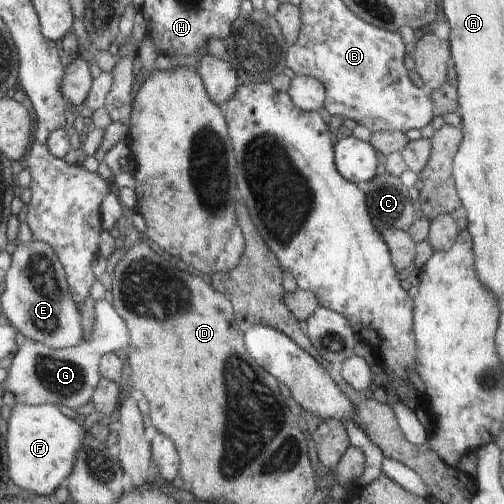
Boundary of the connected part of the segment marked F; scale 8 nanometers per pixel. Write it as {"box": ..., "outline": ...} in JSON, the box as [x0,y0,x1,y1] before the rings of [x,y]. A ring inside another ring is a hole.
{"box":[8,404,84,496],"outline":[[[16,404],[8,420],[8,475],[16,486],[37,496],[53,496],[60,484],[70,478],[77,455],[84,446],[84,429],[66,418],[54,405],[25,406]]]}

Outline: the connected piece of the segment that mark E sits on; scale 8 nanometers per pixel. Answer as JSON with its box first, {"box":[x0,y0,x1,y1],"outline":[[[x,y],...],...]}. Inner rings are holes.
{"box":[1,238,83,349],"outline":[[[34,238],[28,244],[17,242],[16,245],[16,250],[11,257],[10,269],[3,279],[6,286],[1,295],[2,315],[30,341],[54,349],[79,346],[83,340],[80,307],[72,301],[63,267],[54,250],[47,243]]]}

